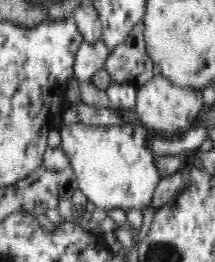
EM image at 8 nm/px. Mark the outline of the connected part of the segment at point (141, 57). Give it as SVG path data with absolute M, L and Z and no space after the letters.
M143 21L133 27L123 44L110 52L104 66L112 82L130 84L137 90L140 85L152 79L156 71L147 53Z

